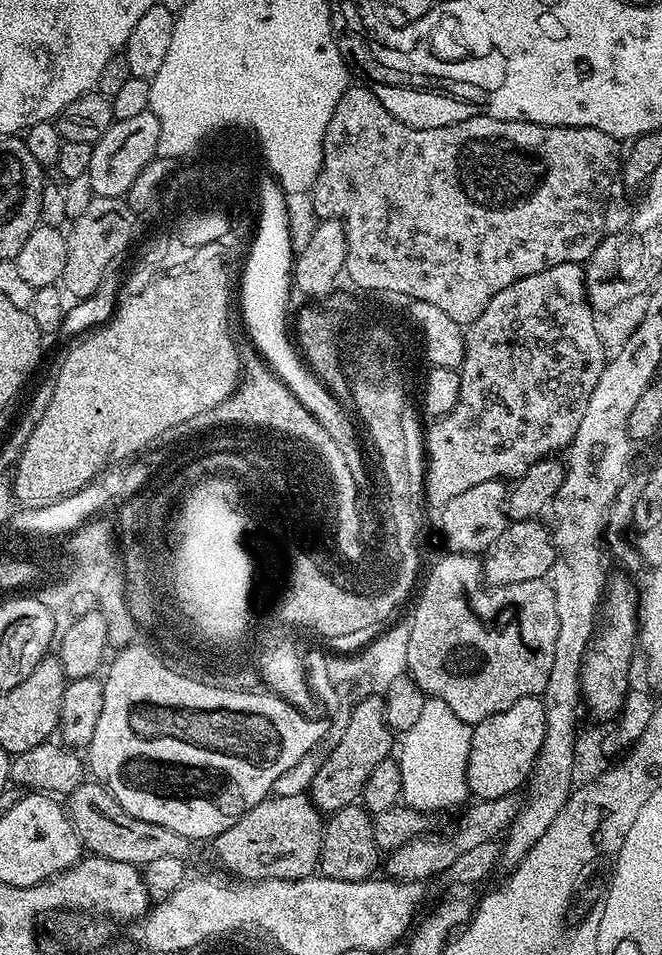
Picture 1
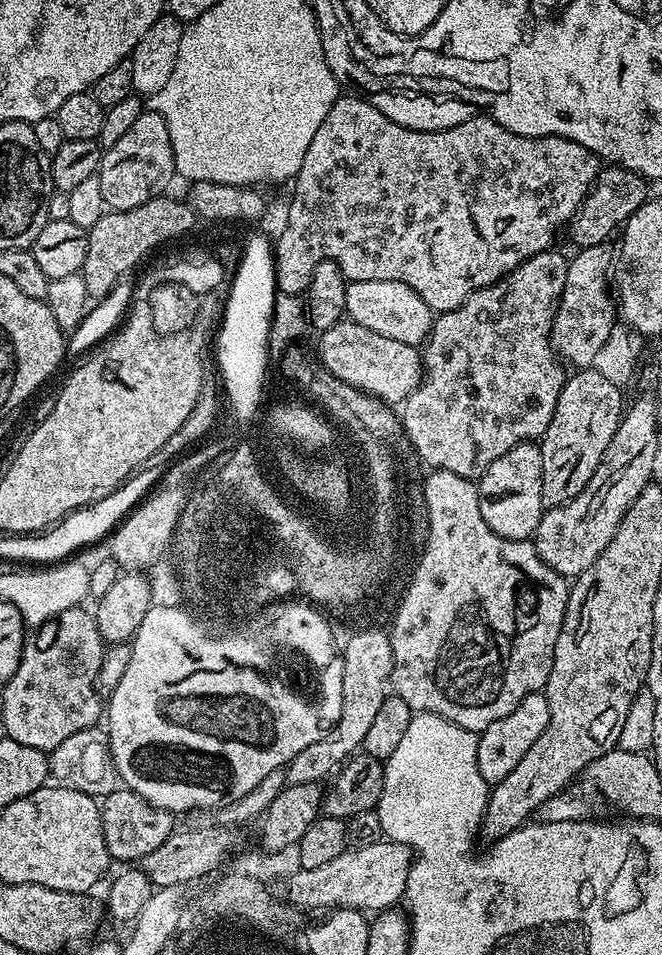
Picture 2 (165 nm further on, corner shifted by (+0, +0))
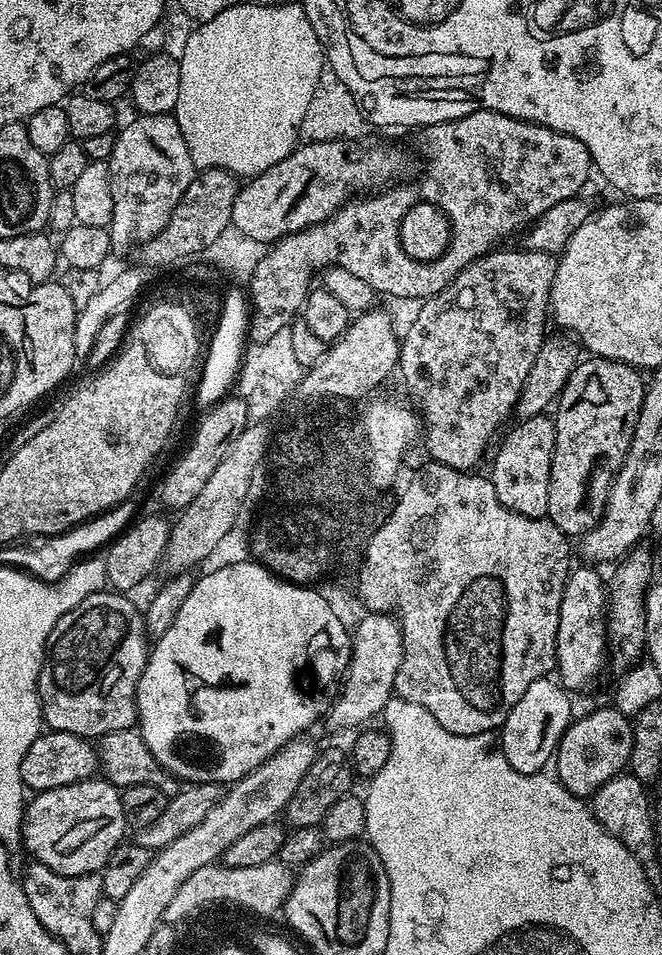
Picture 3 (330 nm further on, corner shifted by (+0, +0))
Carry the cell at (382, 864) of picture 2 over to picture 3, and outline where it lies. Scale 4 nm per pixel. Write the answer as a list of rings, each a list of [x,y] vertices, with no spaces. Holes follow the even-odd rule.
[[[279,860],[270,863],[260,863],[252,867],[228,868],[223,864],[207,864],[194,874],[190,874],[186,882],[178,888],[178,893],[170,900],[170,904],[164,911],[166,922],[184,920],[185,916],[191,913],[198,904],[206,904],[216,898],[234,898],[240,900],[256,910],[263,910],[266,916],[273,915],[283,907],[291,892],[292,870],[289,865],[284,865]]]

